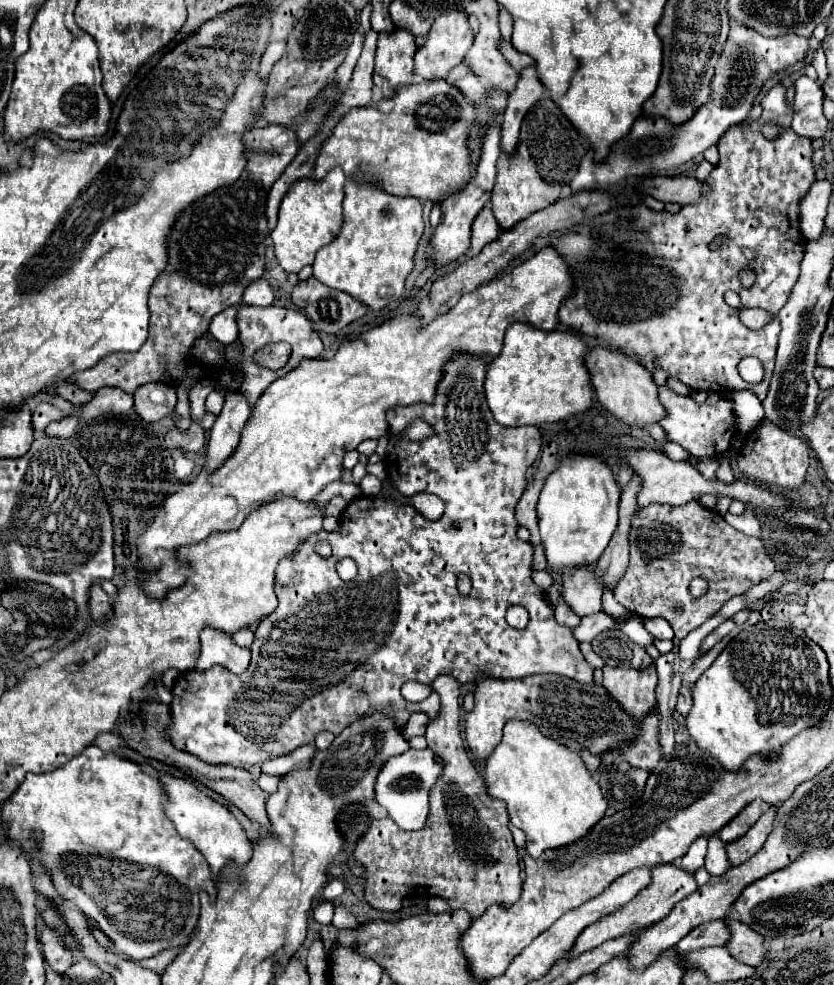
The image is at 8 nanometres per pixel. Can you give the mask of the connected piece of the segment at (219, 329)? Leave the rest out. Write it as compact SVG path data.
M227 309L213 317L211 321L211 335L223 343L223 345L231 345L237 337L237 323L235 323L235 311Z

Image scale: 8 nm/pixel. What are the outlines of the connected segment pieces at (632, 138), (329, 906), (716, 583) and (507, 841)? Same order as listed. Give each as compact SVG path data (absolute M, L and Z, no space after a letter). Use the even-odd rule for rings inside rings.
M729 19L727 41L721 49L719 63L715 67L715 75L711 79L711 95L701 109L693 113L693 117L681 125L669 123L665 117L641 117L635 121L631 133L617 141L605 163L593 161L593 151L589 149L579 165L577 175L571 181L573 193L585 187L607 187L631 175L651 175L655 171L665 171L671 167L679 167L693 157L701 155L705 149L715 145L719 137L731 127L741 123L759 95L765 81L769 81L775 73L799 63L805 59L809 51L809 41L799 35L783 35L783 37L763 37L755 29Z
M322 901L312 908L314 919L322 925L329 925L332 922L334 914L334 905L332 902Z
M691 501L683 507L657 503L643 507L633 517L629 543L629 567L615 587L615 597L625 609L639 617L663 617L669 621L677 639L683 639L705 623L725 601L767 581L775 571L759 539L739 533L717 511L705 509L699 501ZM695 577L709 581L709 591L699 599L689 595L689 583ZM675 607L681 607L681 611L677 613Z
M441 675L441 677L435 679L433 689L435 689L435 691L439 693L439 697L441 697L441 715L427 725L425 739L427 739L429 749L443 761L443 773L439 775L437 783L435 783L433 789L431 789L431 809L429 809L429 815L427 815L427 823L425 823L425 827L423 827L421 831L407 833L407 831L401 831L401 829L395 825L395 821L391 821L391 819L375 819L375 821L371 823L369 833L357 843L357 847L355 847L355 857L357 857L357 861L363 863L363 867L365 867L365 871L367 871L367 877L365 877L365 899L367 899L367 903L369 903L373 909L393 911L393 913L395 913L395 911L401 911L401 909L403 909L403 899L405 899L405 897L421 897L421 899L443 897L443 899L449 903L451 909L465 909L469 915L481 917L481 913L485 913L485 909L487 909L489 905L493 905L493 903L513 905L513 901L519 899L519 895L521 895L521 879L519 879L519 873L521 873L521 871L519 871L517 847L515 847L515 843L513 843L511 831L507 829L509 815L507 815L507 811L505 811L505 805L499 803L497 799L489 797L487 787L485 787L485 781L483 781L483 777L477 773L477 769L473 767L473 763L471 763L471 759L469 759L469 753L467 753L467 749L465 749L465 743L463 743L463 739L461 739L461 731L459 731L459 683L457 683L453 677L449 677L449 675Z

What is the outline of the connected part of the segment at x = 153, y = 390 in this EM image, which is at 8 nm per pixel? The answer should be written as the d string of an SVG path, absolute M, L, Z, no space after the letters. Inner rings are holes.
M165 383L141 385L141 389L137 389L133 397L135 397L135 413L147 423L167 417L169 413L173 413L177 405L175 387Z

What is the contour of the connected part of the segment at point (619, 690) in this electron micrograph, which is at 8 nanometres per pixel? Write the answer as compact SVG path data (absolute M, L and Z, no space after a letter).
M651 663L645 669L605 665L603 685L631 717L641 717L649 713L649 709L657 703L655 701L655 687L657 687L655 663Z

